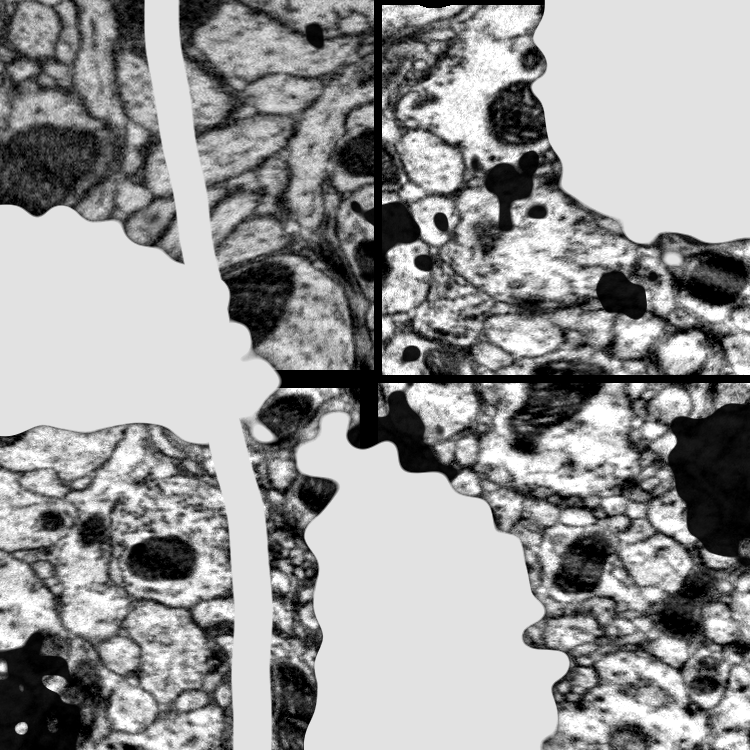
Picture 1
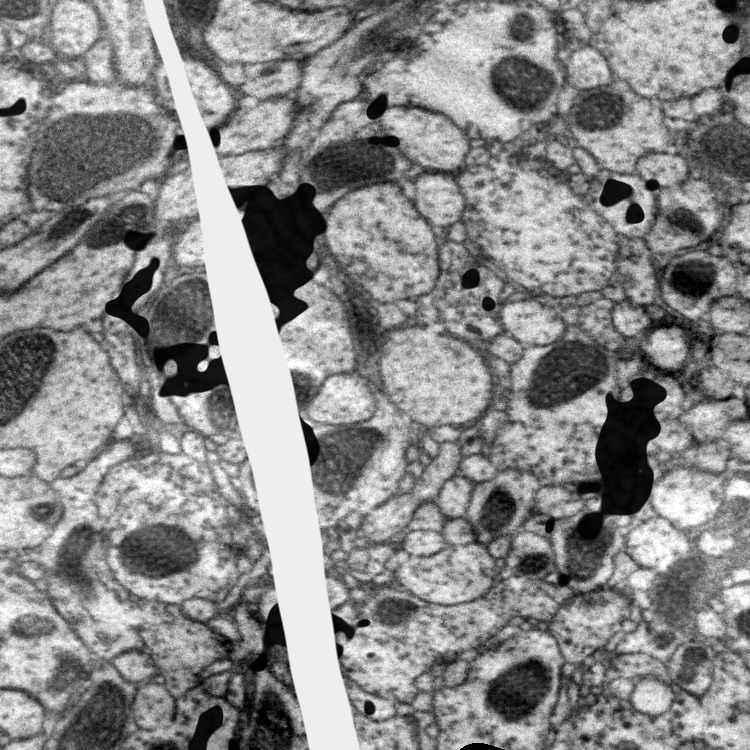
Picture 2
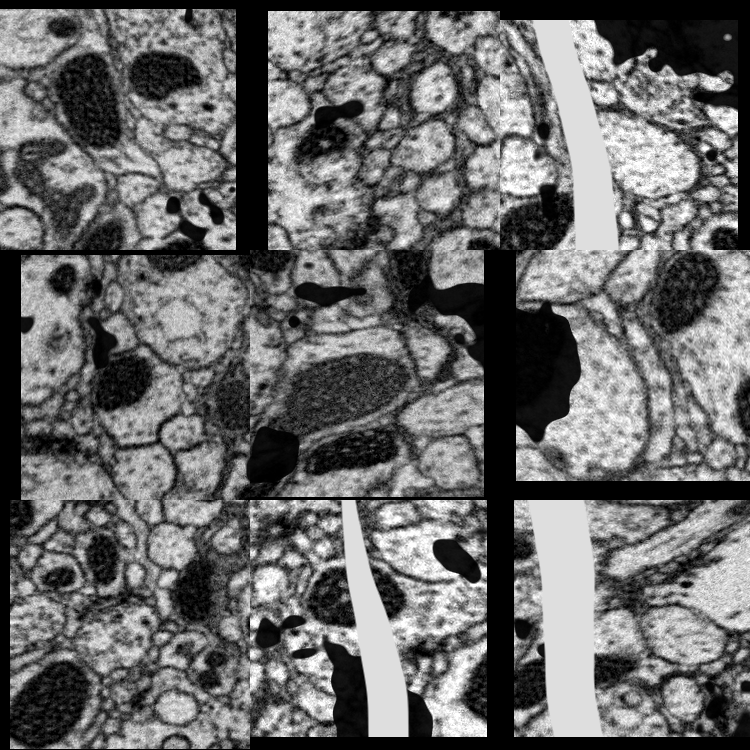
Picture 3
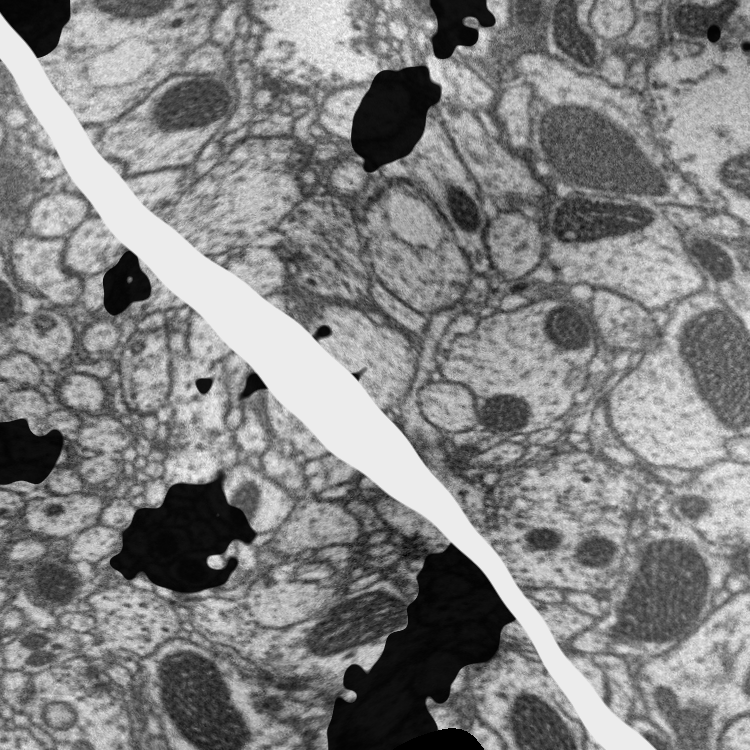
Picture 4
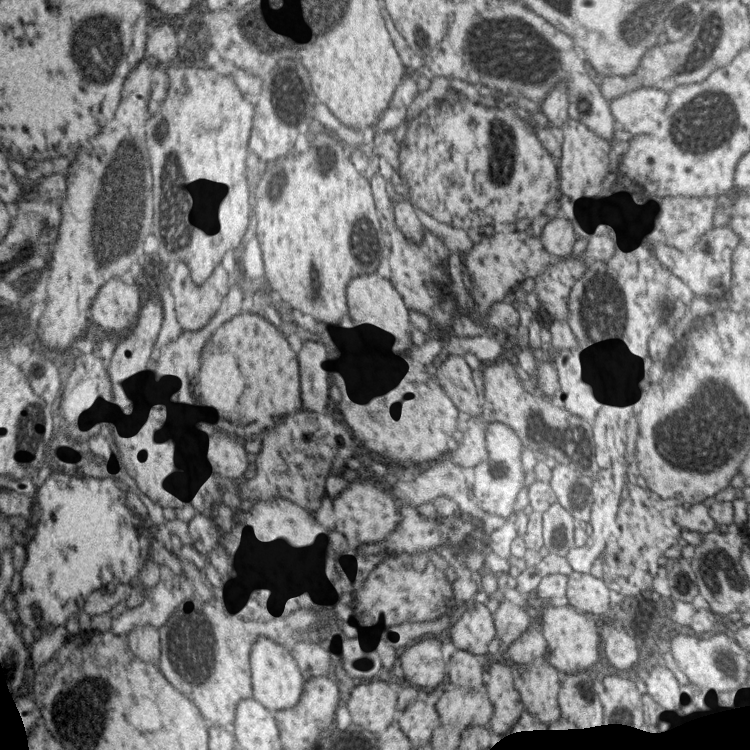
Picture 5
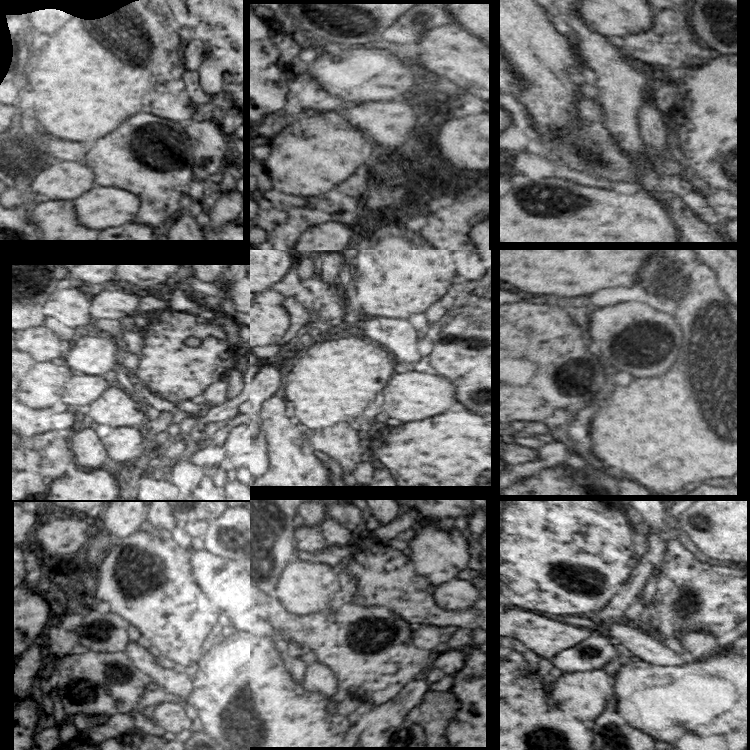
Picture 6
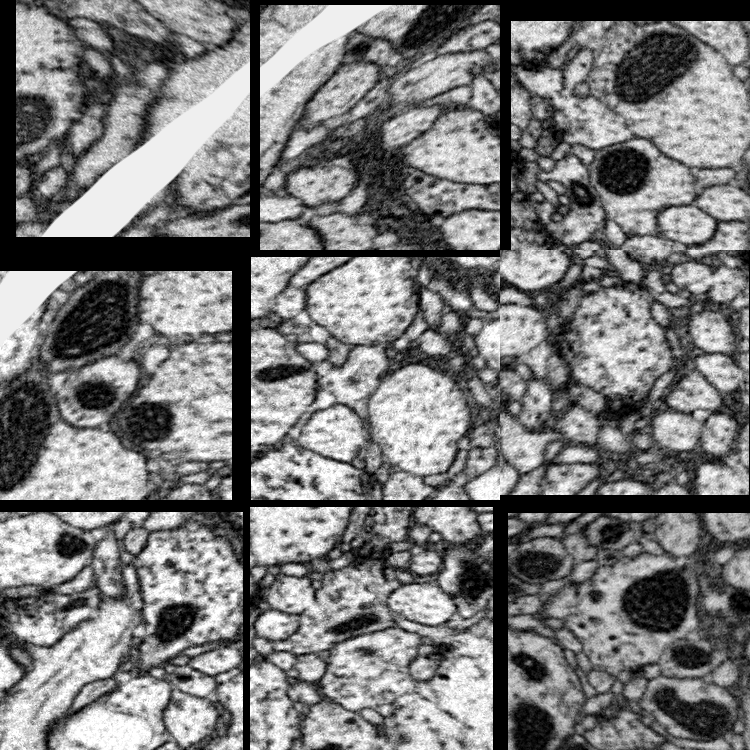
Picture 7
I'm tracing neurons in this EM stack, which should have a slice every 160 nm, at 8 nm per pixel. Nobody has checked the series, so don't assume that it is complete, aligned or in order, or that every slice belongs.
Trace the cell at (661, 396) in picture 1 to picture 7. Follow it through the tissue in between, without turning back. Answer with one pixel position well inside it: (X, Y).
(692, 392)

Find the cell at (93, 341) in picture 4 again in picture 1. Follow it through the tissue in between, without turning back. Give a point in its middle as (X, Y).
(638, 331)

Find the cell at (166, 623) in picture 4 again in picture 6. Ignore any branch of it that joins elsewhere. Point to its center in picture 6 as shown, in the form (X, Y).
(155, 586)

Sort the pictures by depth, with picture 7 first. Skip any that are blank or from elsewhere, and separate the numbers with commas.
7, 6, 5, 4, 3, 2, 1

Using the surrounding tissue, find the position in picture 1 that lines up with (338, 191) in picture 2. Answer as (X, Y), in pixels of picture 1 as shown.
(349, 194)

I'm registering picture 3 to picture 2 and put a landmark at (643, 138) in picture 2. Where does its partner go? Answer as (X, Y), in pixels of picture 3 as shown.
(162, 400)

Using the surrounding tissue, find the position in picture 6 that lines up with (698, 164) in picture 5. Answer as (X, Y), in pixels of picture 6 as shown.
(509, 734)

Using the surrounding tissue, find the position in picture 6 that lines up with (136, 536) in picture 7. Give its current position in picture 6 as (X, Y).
(622, 514)

